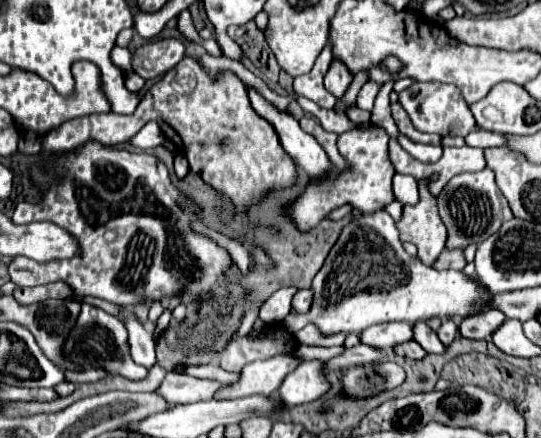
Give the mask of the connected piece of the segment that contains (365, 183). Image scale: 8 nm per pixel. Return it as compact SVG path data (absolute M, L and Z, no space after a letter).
M371 125L367 129L351 129L339 135L339 151L349 163L347 171L335 171L331 179L325 179L321 185L311 183L303 197L299 197L291 207L291 217L297 223L299 229L311 229L315 227L323 217L327 217L335 207L343 203L351 203L353 207L361 209L363 213L375 213L385 209L389 203L395 201L391 179L395 175L395 169L387 155L387 141L389 135L383 127Z

